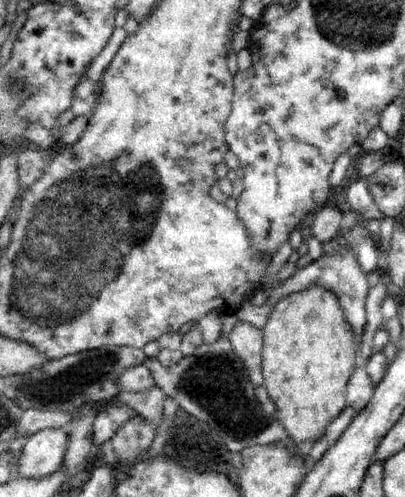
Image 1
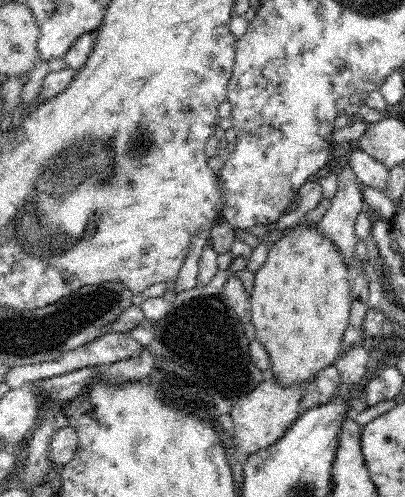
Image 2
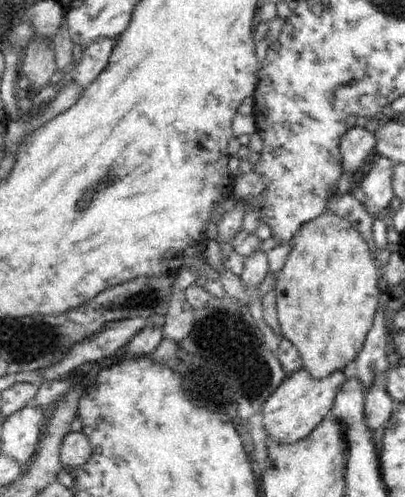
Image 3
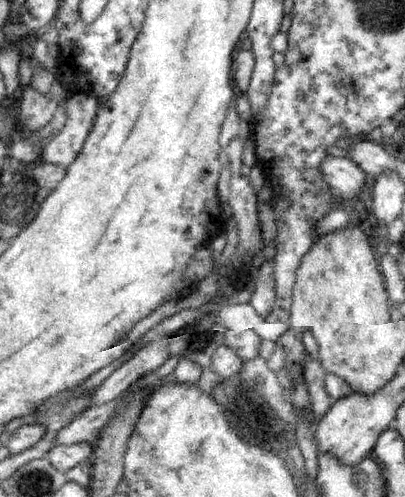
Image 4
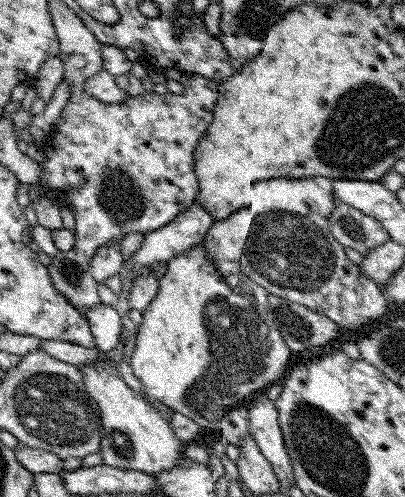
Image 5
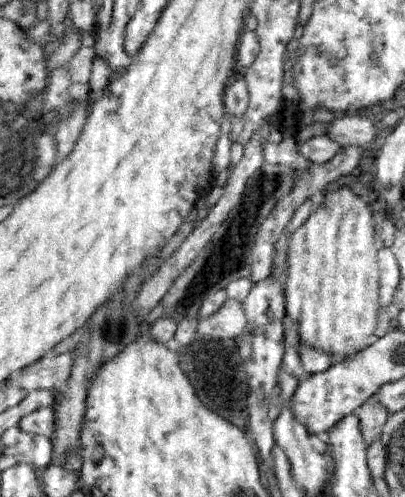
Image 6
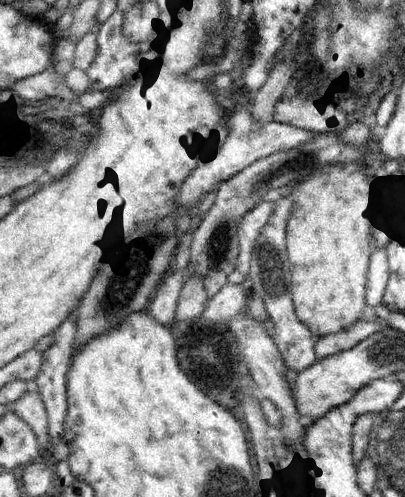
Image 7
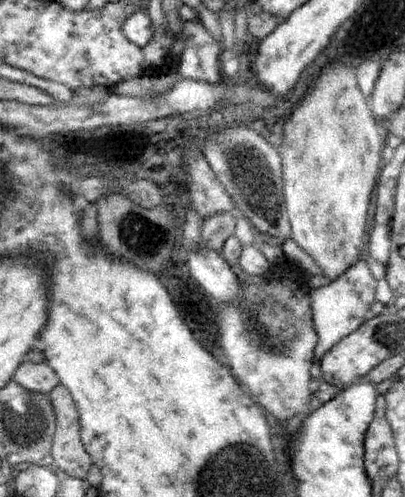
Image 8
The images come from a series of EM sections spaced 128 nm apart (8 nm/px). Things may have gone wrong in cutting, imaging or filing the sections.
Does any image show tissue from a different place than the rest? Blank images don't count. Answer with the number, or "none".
5

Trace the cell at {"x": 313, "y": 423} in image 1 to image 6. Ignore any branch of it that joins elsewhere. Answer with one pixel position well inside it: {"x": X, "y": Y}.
{"x": 333, "y": 290}

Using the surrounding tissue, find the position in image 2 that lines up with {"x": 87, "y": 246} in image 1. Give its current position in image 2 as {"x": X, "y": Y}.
{"x": 79, "y": 193}

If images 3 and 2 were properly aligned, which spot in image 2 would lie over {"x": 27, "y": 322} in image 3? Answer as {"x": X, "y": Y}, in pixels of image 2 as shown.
{"x": 5, "y": 320}

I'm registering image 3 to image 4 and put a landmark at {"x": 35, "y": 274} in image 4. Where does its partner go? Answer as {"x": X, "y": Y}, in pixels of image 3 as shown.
{"x": 31, "y": 207}

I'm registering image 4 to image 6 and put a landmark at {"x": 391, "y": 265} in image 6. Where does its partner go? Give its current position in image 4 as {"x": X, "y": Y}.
{"x": 396, "y": 279}

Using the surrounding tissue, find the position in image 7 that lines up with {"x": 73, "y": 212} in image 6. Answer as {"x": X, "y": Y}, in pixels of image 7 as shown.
{"x": 67, "y": 203}

